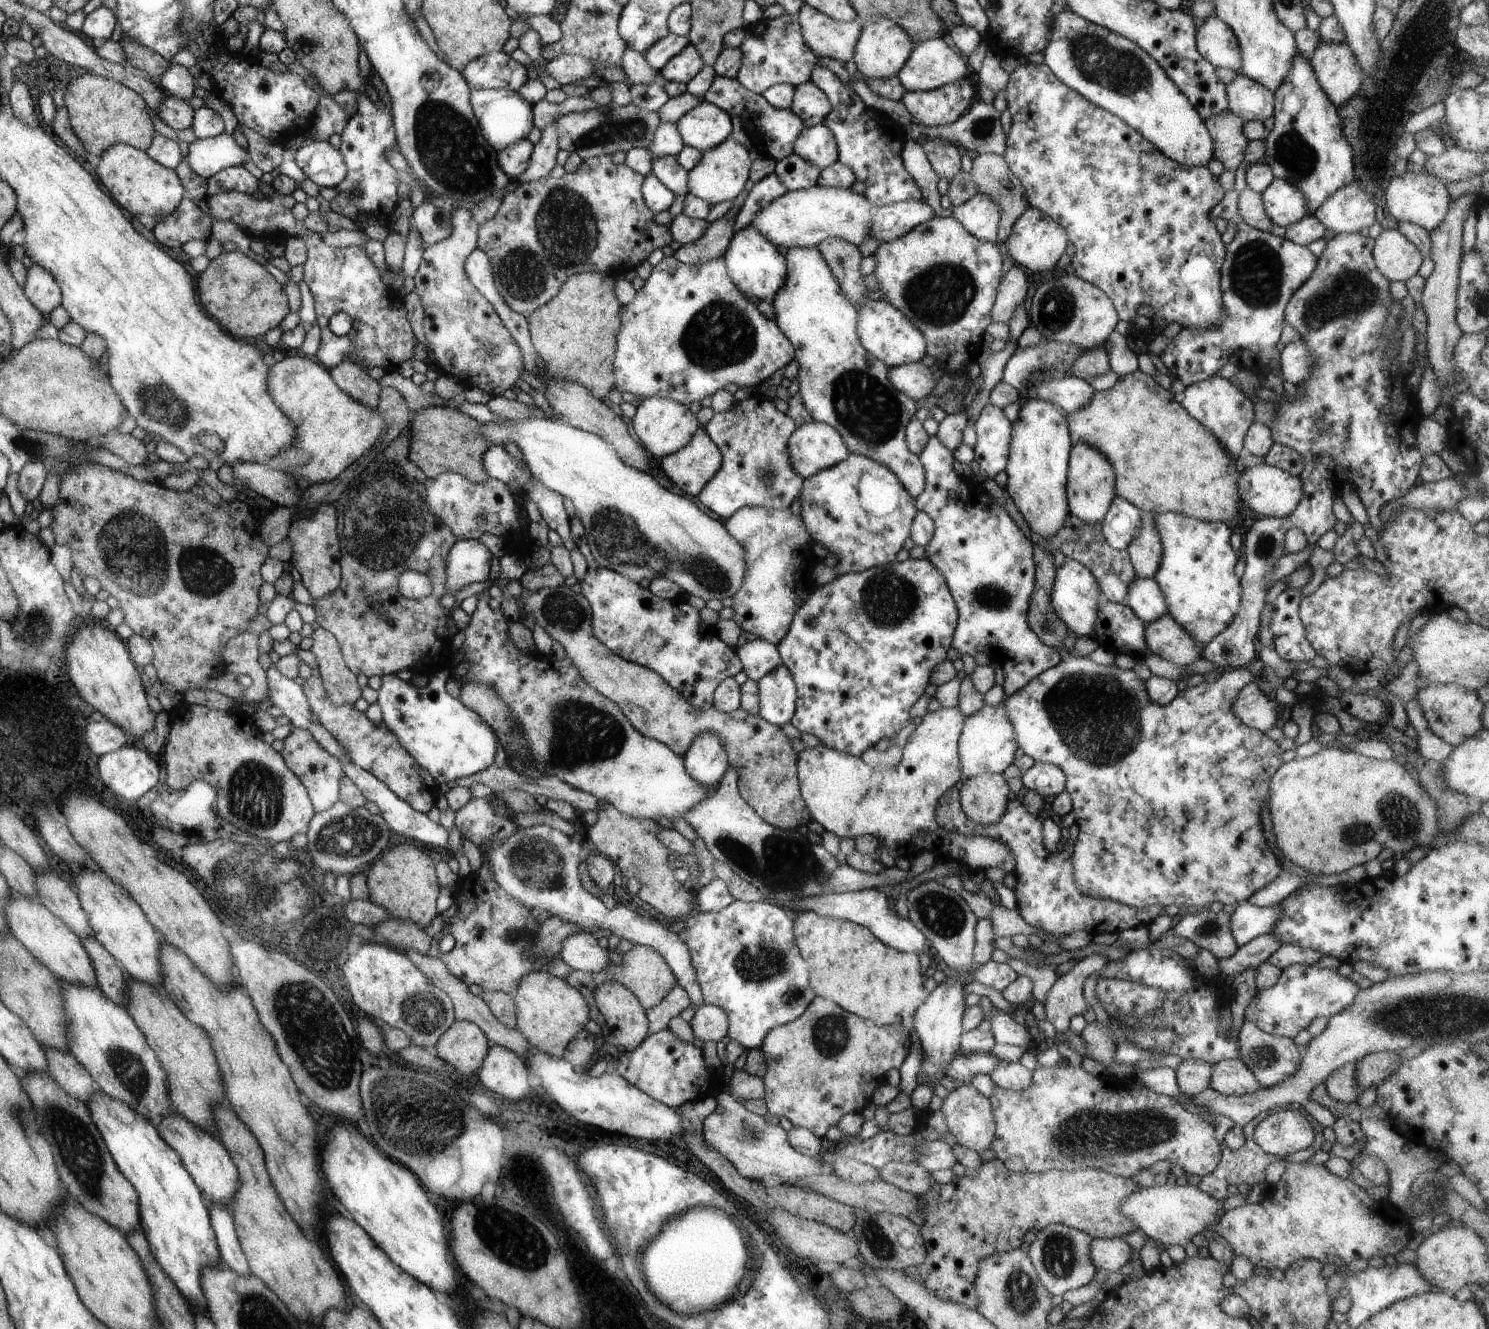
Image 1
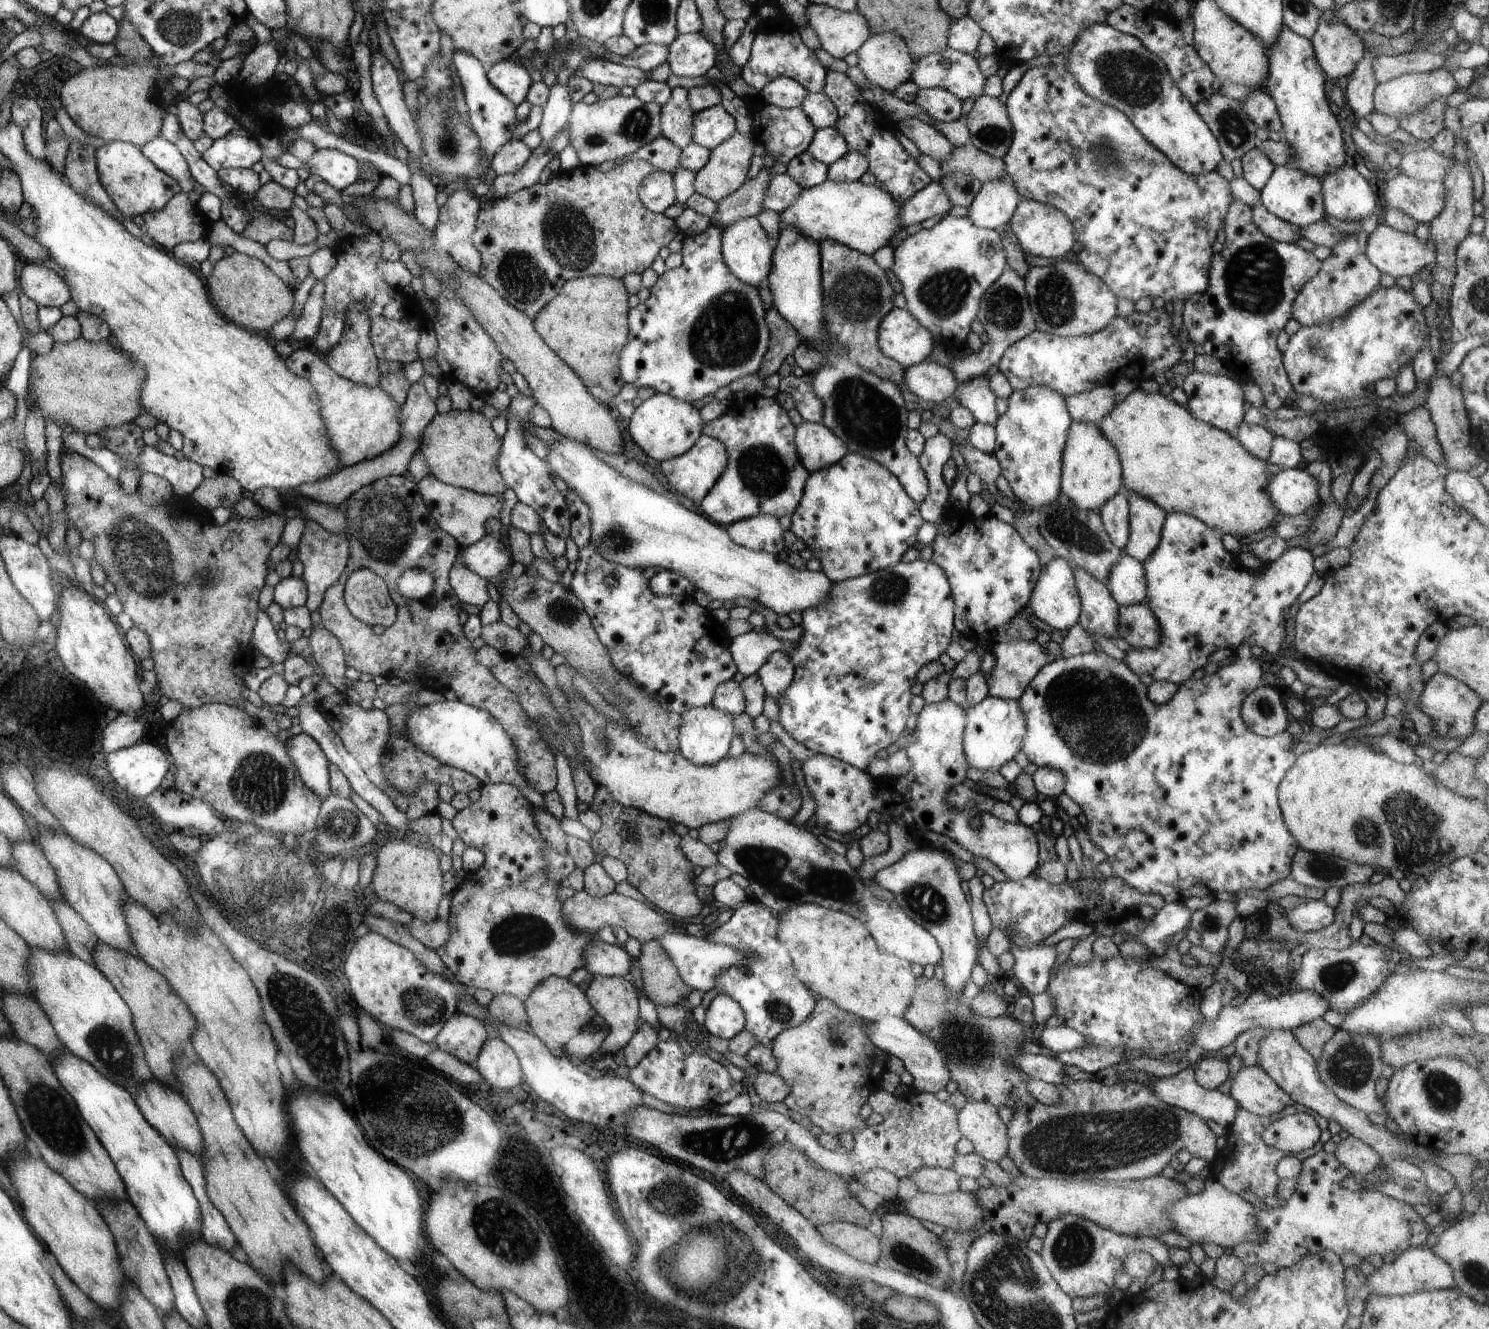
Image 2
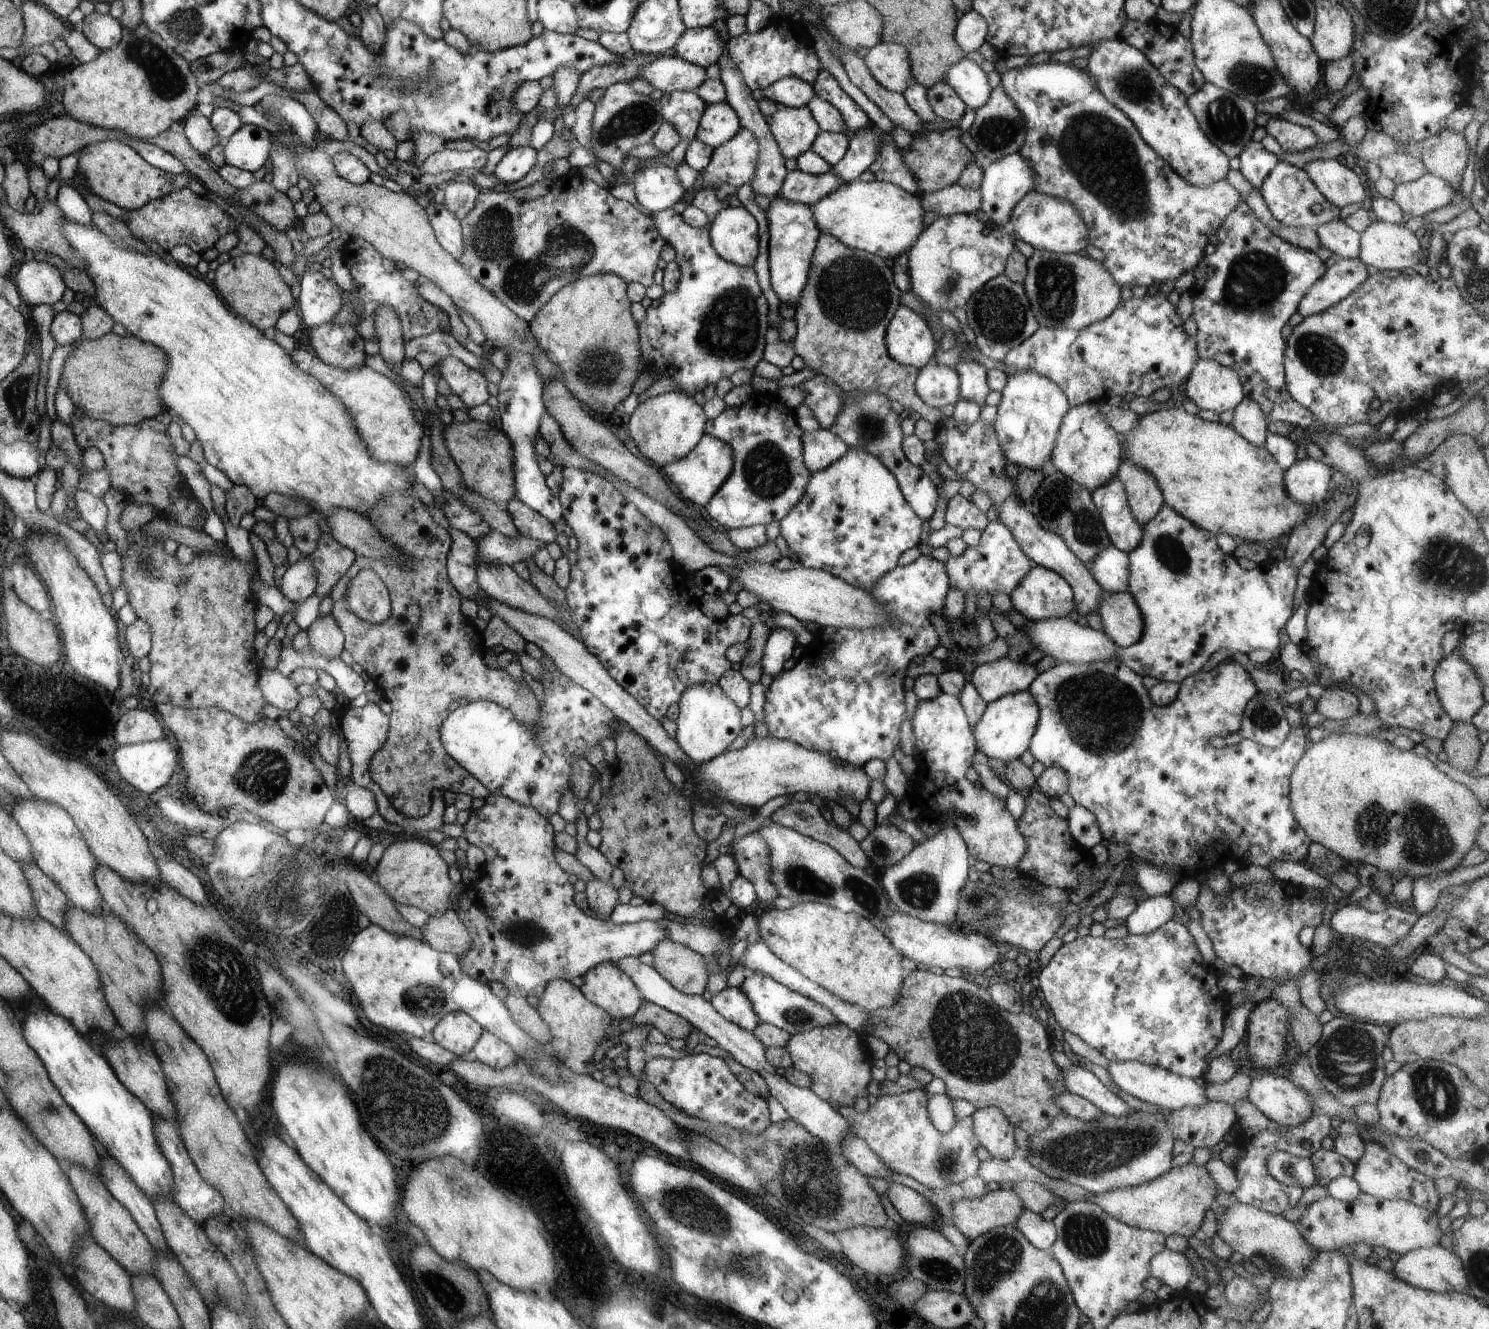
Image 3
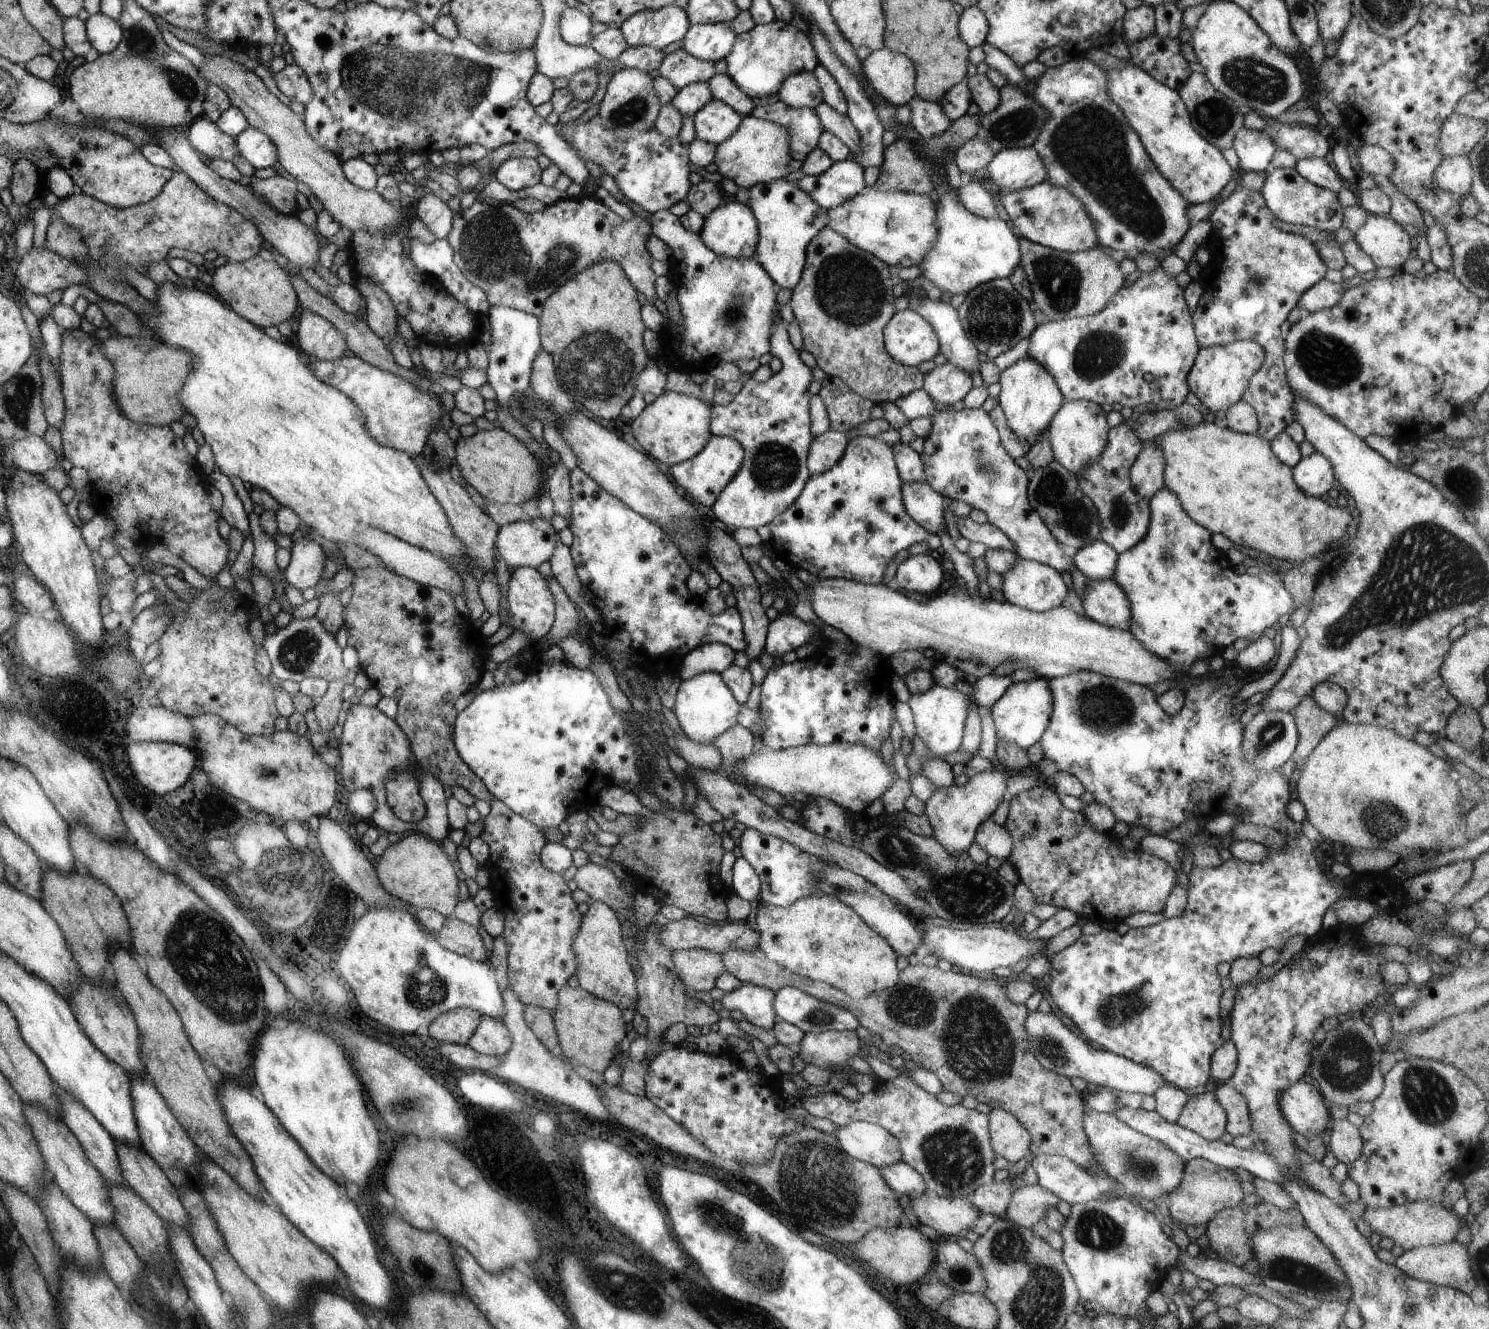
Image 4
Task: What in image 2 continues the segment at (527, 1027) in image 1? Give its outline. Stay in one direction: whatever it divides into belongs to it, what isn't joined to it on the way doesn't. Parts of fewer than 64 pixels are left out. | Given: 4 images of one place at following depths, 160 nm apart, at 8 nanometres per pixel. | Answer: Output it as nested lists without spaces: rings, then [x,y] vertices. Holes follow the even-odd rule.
[[[556,976],[544,978],[544,981],[540,982],[540,985],[532,990],[532,994],[524,1000],[524,1006],[531,1032],[543,1040],[555,1058],[565,1056],[564,1044],[570,1038],[574,1038],[584,1028],[584,1024],[588,1024],[596,1014],[586,992],[580,986],[573,984],[570,979]]]

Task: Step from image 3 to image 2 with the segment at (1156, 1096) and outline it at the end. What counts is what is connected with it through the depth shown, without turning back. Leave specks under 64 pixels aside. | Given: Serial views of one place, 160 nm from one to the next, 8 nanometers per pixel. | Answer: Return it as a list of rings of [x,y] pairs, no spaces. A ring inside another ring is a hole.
[[[1188,1067],[1186,1070],[1178,1072],[1175,1076],[1158,1078],[1158,1080],[1154,1080],[1152,1084],[1146,1084],[1146,1087],[1148,1090],[1152,1090],[1162,1102],[1166,1102],[1175,1108],[1186,1110],[1191,1114],[1196,1114],[1206,1121],[1212,1120],[1225,1128],[1228,1128],[1230,1124],[1232,1124],[1236,1118],[1236,1114],[1238,1114],[1238,1108],[1240,1108],[1236,1100],[1230,1094],[1224,1094],[1217,1089],[1209,1090],[1202,1088],[1202,1086],[1194,1080],[1193,1067]]]

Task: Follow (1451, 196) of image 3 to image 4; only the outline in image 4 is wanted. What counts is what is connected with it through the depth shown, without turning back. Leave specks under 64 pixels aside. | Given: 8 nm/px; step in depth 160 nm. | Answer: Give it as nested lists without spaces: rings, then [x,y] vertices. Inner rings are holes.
[[[1469,155],[1444,158],[1437,166],[1432,186],[1451,192],[1455,197],[1470,194],[1473,183],[1473,166]]]

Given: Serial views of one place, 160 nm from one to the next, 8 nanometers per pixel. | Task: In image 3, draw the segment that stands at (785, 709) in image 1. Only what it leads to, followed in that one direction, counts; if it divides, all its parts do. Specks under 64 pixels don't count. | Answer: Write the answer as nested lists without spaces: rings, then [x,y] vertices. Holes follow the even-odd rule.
[[[773,626],[761,656],[763,672],[777,677],[792,663],[792,653],[801,642],[791,630]]]

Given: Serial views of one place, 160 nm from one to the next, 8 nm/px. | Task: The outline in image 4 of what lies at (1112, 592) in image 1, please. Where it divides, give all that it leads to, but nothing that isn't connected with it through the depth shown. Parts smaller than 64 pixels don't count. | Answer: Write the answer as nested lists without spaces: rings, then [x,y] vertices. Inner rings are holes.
[[[1052,459],[1050,464],[1035,468],[1029,473],[1029,483],[1027,488],[1027,497],[1030,506],[1040,514],[1048,530],[1054,535],[1054,538],[1060,544],[1074,546],[1076,550],[1083,547],[1086,543],[1099,538],[1099,519],[1097,510],[1093,502],[1080,490],[1077,475],[1065,469],[1056,459]]]

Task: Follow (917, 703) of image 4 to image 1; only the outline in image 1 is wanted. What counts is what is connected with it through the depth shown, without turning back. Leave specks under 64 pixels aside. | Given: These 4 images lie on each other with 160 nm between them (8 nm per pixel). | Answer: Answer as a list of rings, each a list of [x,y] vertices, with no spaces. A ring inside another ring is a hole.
[[[957,706],[941,707],[927,712],[920,718],[920,724],[913,726],[905,734],[907,738],[912,735],[912,738],[907,740],[903,748],[900,764],[893,769],[870,768],[861,758],[839,753],[824,745],[799,752],[796,759],[797,777],[811,820],[822,824],[824,830],[834,832],[840,838],[855,839],[862,835],[874,835],[878,840],[880,837],[884,844],[883,850],[888,851],[894,858],[905,856],[911,859],[919,850],[929,850],[936,858],[956,861],[971,873],[985,871],[994,866],[998,866],[1005,873],[1014,872],[1015,858],[1008,845],[992,837],[948,833],[938,826],[935,819],[938,799],[945,790],[960,781],[961,764],[957,746],[964,721],[965,716]]]

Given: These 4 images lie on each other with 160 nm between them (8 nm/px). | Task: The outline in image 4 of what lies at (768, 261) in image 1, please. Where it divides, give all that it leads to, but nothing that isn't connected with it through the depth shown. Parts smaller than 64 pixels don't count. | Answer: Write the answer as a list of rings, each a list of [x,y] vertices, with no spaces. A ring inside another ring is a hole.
[[[725,202],[707,214],[700,238],[717,255],[753,257],[758,225],[752,209],[738,202]]]

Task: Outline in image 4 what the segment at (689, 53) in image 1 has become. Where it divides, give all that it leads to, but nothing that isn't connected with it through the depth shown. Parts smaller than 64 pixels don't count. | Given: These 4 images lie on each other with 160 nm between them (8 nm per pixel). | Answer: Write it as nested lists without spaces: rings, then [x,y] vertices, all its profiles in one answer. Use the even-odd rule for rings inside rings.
[[[729,22],[691,24],[683,36],[683,49],[696,58],[715,63],[730,54],[737,38]]]

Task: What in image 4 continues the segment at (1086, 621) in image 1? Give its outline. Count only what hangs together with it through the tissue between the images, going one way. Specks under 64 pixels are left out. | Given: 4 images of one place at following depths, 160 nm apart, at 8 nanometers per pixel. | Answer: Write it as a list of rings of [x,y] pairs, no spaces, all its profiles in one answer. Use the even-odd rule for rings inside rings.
[[[1017,557],[1016,562],[1003,574],[1004,600],[1034,612],[1046,612],[1065,604],[1068,588],[1061,574],[1044,563]]]

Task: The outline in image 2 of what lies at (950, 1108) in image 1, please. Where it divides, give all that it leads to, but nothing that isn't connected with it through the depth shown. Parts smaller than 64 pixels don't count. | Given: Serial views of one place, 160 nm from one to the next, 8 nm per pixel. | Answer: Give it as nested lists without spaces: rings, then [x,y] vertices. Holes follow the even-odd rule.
[[[966,1102],[964,1108],[958,1111],[957,1120],[960,1134],[974,1145],[974,1153],[983,1160],[998,1163],[1004,1156],[1007,1156],[1008,1132],[1006,1125],[1000,1119],[997,1108],[992,1104],[988,1102]]]

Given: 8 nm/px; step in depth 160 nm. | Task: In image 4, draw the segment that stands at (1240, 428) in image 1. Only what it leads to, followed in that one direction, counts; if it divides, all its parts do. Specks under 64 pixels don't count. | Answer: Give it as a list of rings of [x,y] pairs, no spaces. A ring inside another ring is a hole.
[[[1237,341],[1227,345],[1201,347],[1187,376],[1190,390],[1212,412],[1226,412],[1233,404],[1242,401],[1250,379],[1258,372],[1265,359],[1264,349],[1254,341]]]

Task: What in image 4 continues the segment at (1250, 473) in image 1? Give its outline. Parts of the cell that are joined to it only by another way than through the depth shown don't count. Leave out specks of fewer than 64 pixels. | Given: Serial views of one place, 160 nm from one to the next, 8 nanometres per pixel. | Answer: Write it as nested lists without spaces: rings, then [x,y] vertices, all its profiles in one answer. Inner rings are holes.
[[[1314,451],[1308,457],[1302,457],[1300,462],[1293,466],[1293,479],[1306,494],[1320,498],[1330,488],[1334,488],[1337,478],[1332,463],[1326,456]]]

